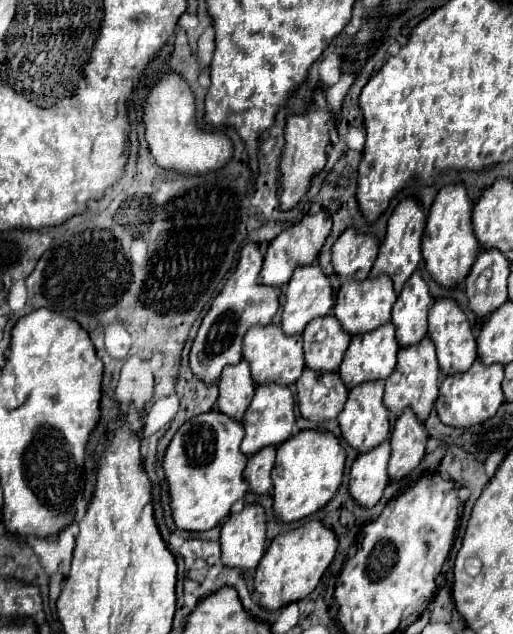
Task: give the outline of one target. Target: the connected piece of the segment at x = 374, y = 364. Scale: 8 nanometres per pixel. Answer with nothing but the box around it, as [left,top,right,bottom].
[338,324,398,390]

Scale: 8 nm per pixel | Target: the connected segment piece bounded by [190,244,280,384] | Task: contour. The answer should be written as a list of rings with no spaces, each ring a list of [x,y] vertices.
[[[246,244],[240,252],[240,262],[234,274],[216,296],[210,312],[204,316],[202,326],[190,348],[190,370],[204,384],[216,384],[222,376],[222,368],[238,364],[242,360],[242,338],[252,326],[266,326],[278,310],[278,290],[260,286],[258,274],[262,268],[262,254],[258,244]]]

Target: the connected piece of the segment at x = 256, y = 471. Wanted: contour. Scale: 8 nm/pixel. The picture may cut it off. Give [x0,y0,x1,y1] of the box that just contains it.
[244,446,276,494]

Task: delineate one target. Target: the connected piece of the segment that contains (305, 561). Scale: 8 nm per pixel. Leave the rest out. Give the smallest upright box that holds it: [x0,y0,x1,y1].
[254,520,338,610]

